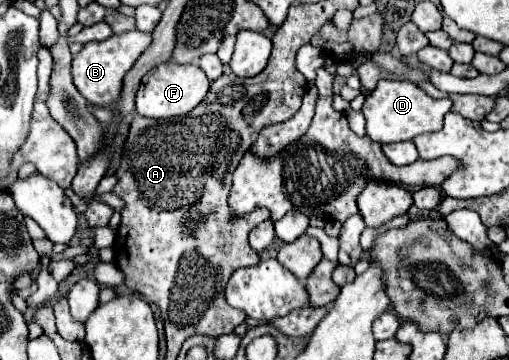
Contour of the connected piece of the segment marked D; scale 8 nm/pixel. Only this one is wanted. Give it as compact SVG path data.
M384 80L384 82L378 82L376 90L366 98L362 106L362 114L366 118L366 134L374 142L384 144L382 150L386 158L394 166L408 166L418 160L418 150L414 142L402 142L402 140L412 140L414 136L426 134L426 132L438 132L442 128L442 118L450 108L452 108L450 98L434 100L412 82Z

